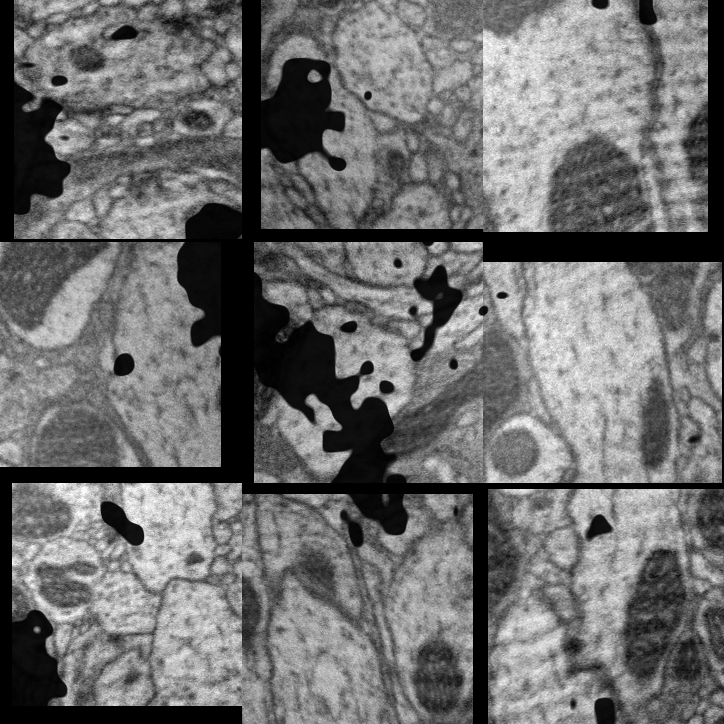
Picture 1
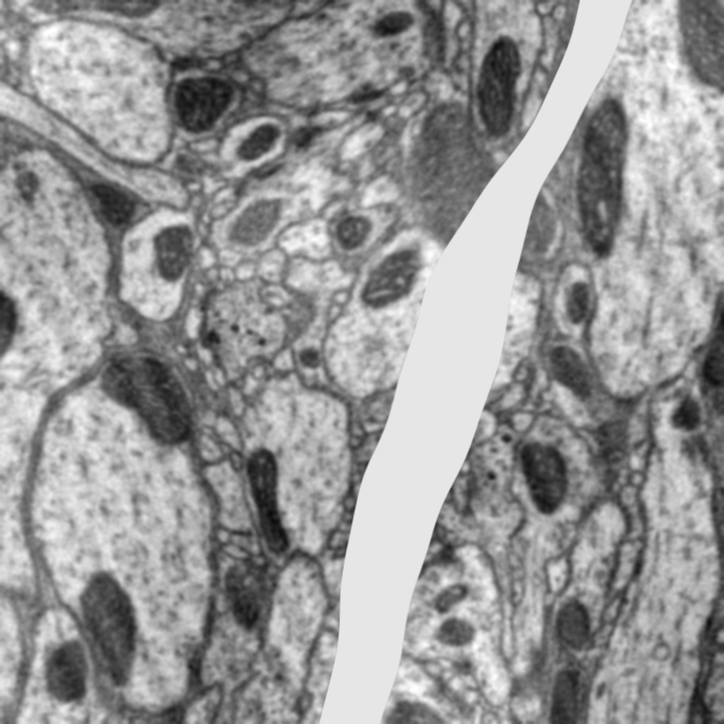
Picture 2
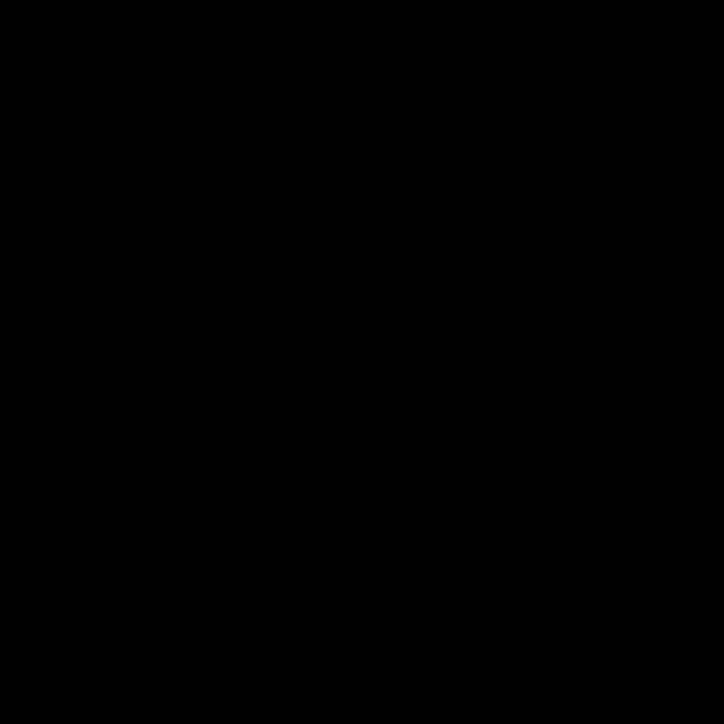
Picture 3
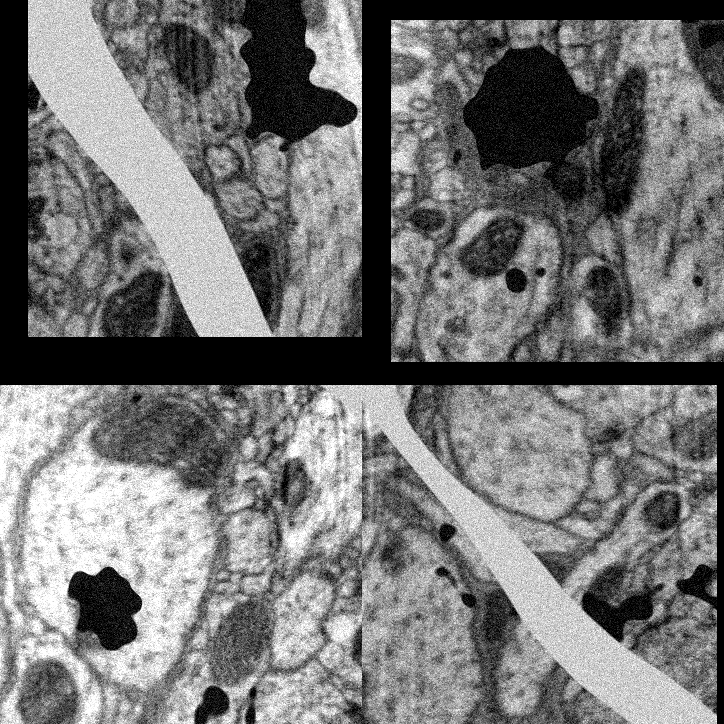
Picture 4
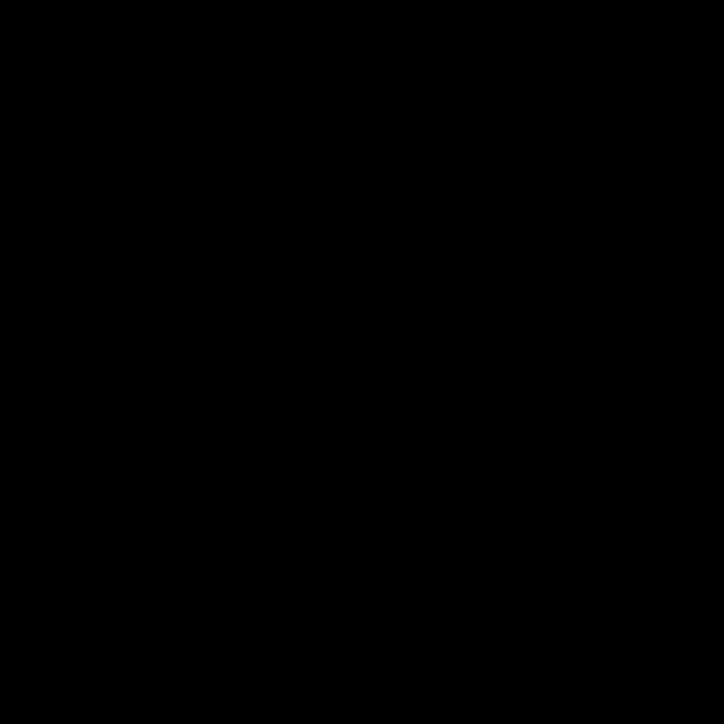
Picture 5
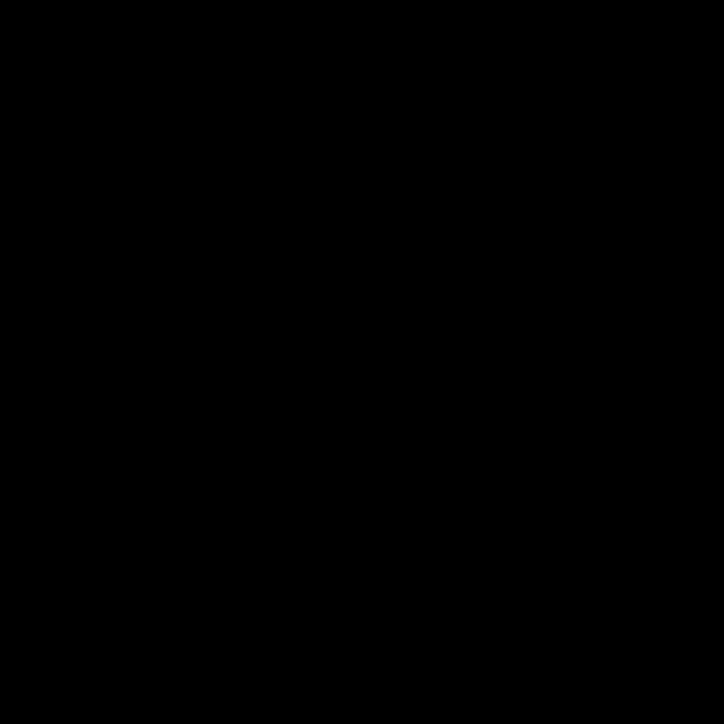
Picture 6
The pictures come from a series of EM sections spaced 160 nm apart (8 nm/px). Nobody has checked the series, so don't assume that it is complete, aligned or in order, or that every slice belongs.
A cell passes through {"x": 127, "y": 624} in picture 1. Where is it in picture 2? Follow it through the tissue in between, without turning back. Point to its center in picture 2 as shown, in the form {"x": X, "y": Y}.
{"x": 459, "y": 610}

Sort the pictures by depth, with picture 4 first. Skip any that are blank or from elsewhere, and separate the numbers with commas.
4, 2, 1

